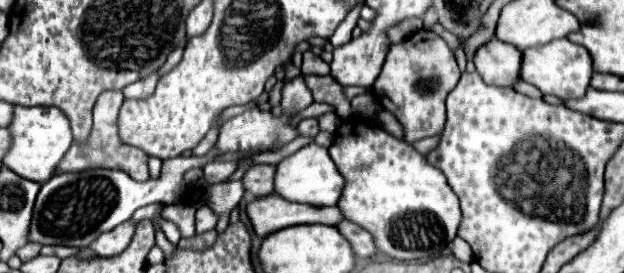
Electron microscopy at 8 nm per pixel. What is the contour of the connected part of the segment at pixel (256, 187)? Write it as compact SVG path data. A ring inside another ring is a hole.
M254 165L250 167L242 181L244 181L244 189L246 193L250 193L250 197L266 197L274 191L274 165Z

